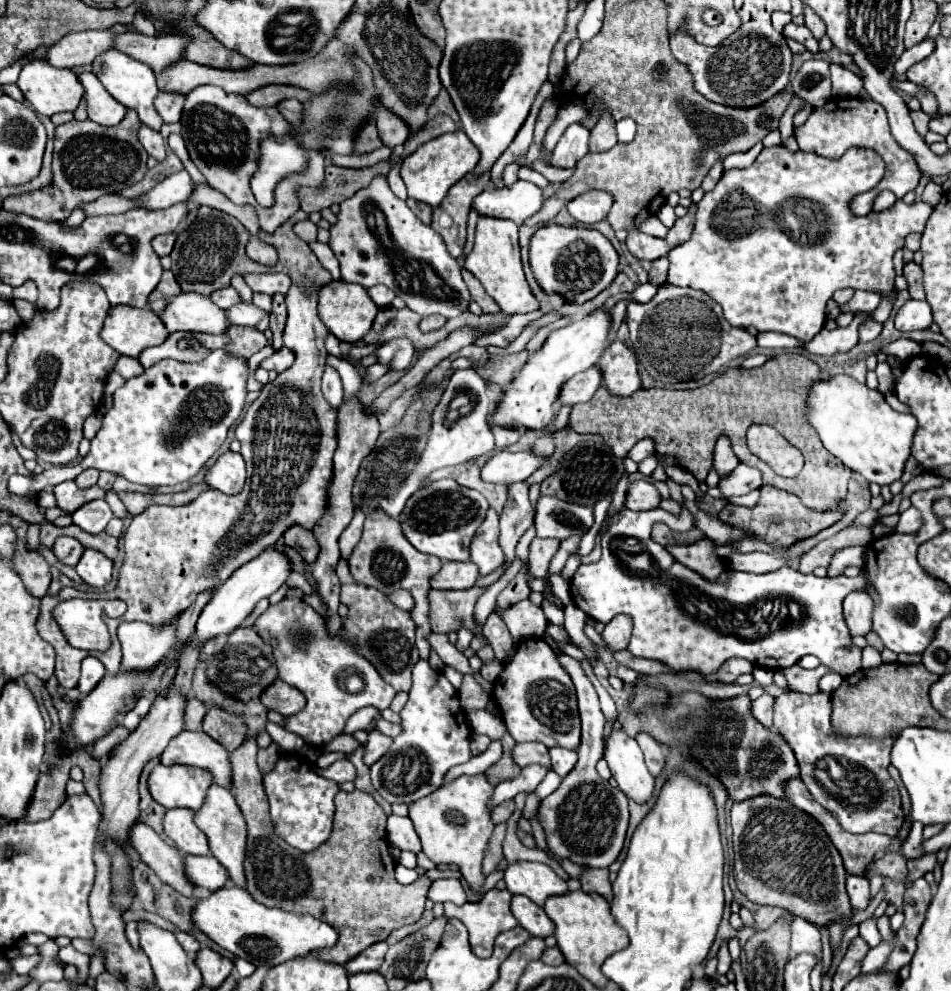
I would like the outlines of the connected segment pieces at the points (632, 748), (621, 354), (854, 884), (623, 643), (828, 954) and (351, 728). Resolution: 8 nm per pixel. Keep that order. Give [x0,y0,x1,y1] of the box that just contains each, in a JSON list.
[[604,730,654,804],[598,340,642,396],[846,876,870,910],[602,616,632,652],[818,926,832,974],[342,706,378,734]]

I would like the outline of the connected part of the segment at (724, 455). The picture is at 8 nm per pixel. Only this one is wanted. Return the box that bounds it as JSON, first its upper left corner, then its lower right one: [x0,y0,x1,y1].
[714,436,738,478]

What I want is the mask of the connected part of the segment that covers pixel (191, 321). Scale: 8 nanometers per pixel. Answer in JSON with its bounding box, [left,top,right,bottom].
[160,292,228,334]

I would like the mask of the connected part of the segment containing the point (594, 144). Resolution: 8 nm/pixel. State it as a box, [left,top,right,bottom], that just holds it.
[590,114,618,152]

